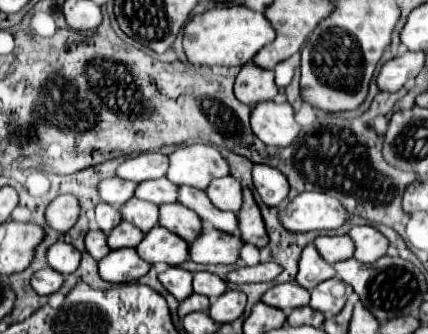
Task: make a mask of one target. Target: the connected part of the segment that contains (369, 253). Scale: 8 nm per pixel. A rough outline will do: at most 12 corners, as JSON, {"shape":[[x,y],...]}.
{"shape":[[371,225],[347,233],[353,257],[373,263],[387,253],[389,241]]}

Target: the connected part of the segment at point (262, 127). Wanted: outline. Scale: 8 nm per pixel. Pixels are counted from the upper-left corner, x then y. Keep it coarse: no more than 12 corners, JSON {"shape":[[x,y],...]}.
{"shape":[[259,103],[253,133],[271,147],[289,147],[301,127],[289,103]]}

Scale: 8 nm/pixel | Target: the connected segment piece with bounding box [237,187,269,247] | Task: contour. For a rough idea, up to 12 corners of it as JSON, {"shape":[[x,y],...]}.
{"shape":[[249,187],[237,213],[239,237],[265,247],[269,237]]}

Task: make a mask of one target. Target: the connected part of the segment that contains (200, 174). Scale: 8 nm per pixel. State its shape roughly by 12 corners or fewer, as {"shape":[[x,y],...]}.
{"shape":[[211,145],[179,147],[167,179],[205,189],[229,165]]}

